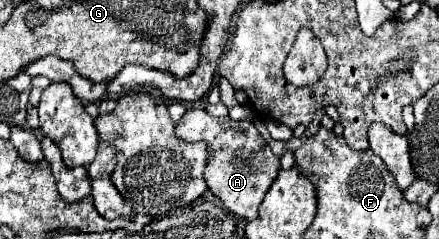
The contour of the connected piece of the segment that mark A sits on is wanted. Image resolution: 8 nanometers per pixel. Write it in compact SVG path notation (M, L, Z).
M189 109L175 127L183 141L207 143L207 185L223 201L223 205L243 221L257 219L257 209L279 173L279 157L273 155L267 141L251 121L233 121L229 117L213 117L205 109Z

